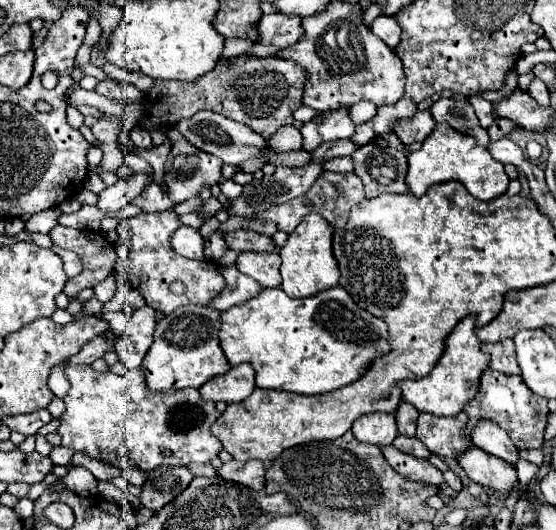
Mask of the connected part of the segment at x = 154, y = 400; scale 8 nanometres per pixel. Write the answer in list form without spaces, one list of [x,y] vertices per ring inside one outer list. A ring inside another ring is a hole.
[[[71,364],[67,376],[71,390],[63,398],[67,412],[61,418],[57,434],[63,440],[61,444],[75,452],[83,450],[105,464],[119,468],[135,466],[143,472],[159,464],[209,464],[221,452],[221,442],[209,432],[219,418],[219,410],[213,402],[205,402],[195,388],[153,392],[147,388],[141,368],[115,376],[111,372],[95,372],[87,364]],[[163,450],[171,450],[171,456],[163,456]]]

